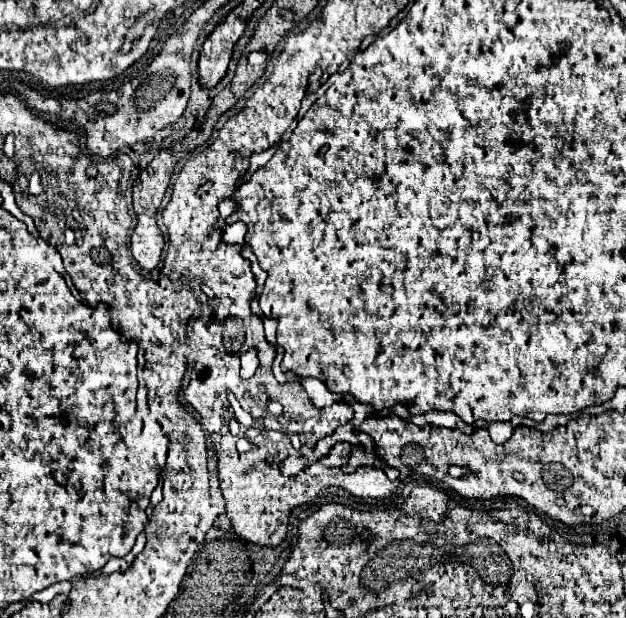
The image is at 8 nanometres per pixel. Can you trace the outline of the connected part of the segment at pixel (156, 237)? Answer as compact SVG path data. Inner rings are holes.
M136 226L130 238L130 250L140 268L154 270L160 262L164 238L156 226Z

